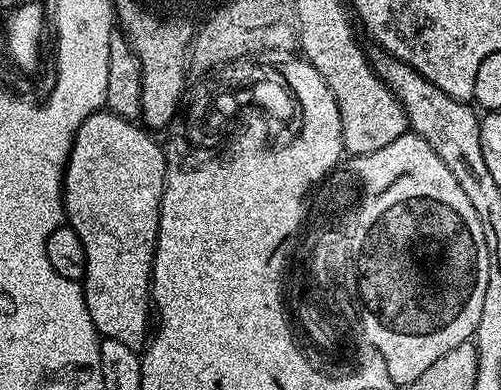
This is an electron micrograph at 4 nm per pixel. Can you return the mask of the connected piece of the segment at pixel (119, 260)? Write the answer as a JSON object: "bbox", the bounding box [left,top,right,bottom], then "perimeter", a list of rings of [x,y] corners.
{"bbox":[63,111,167,351],"perimeter":[[[110,111],[89,115],[75,136],[67,170],[63,173],[63,211],[66,224],[77,231],[85,247],[83,298],[100,338],[117,339],[125,347],[139,351],[149,340],[147,316],[152,316],[151,268],[155,262],[155,240],[159,234],[161,199],[167,174],[164,146],[151,138],[142,124],[126,121]]]}

